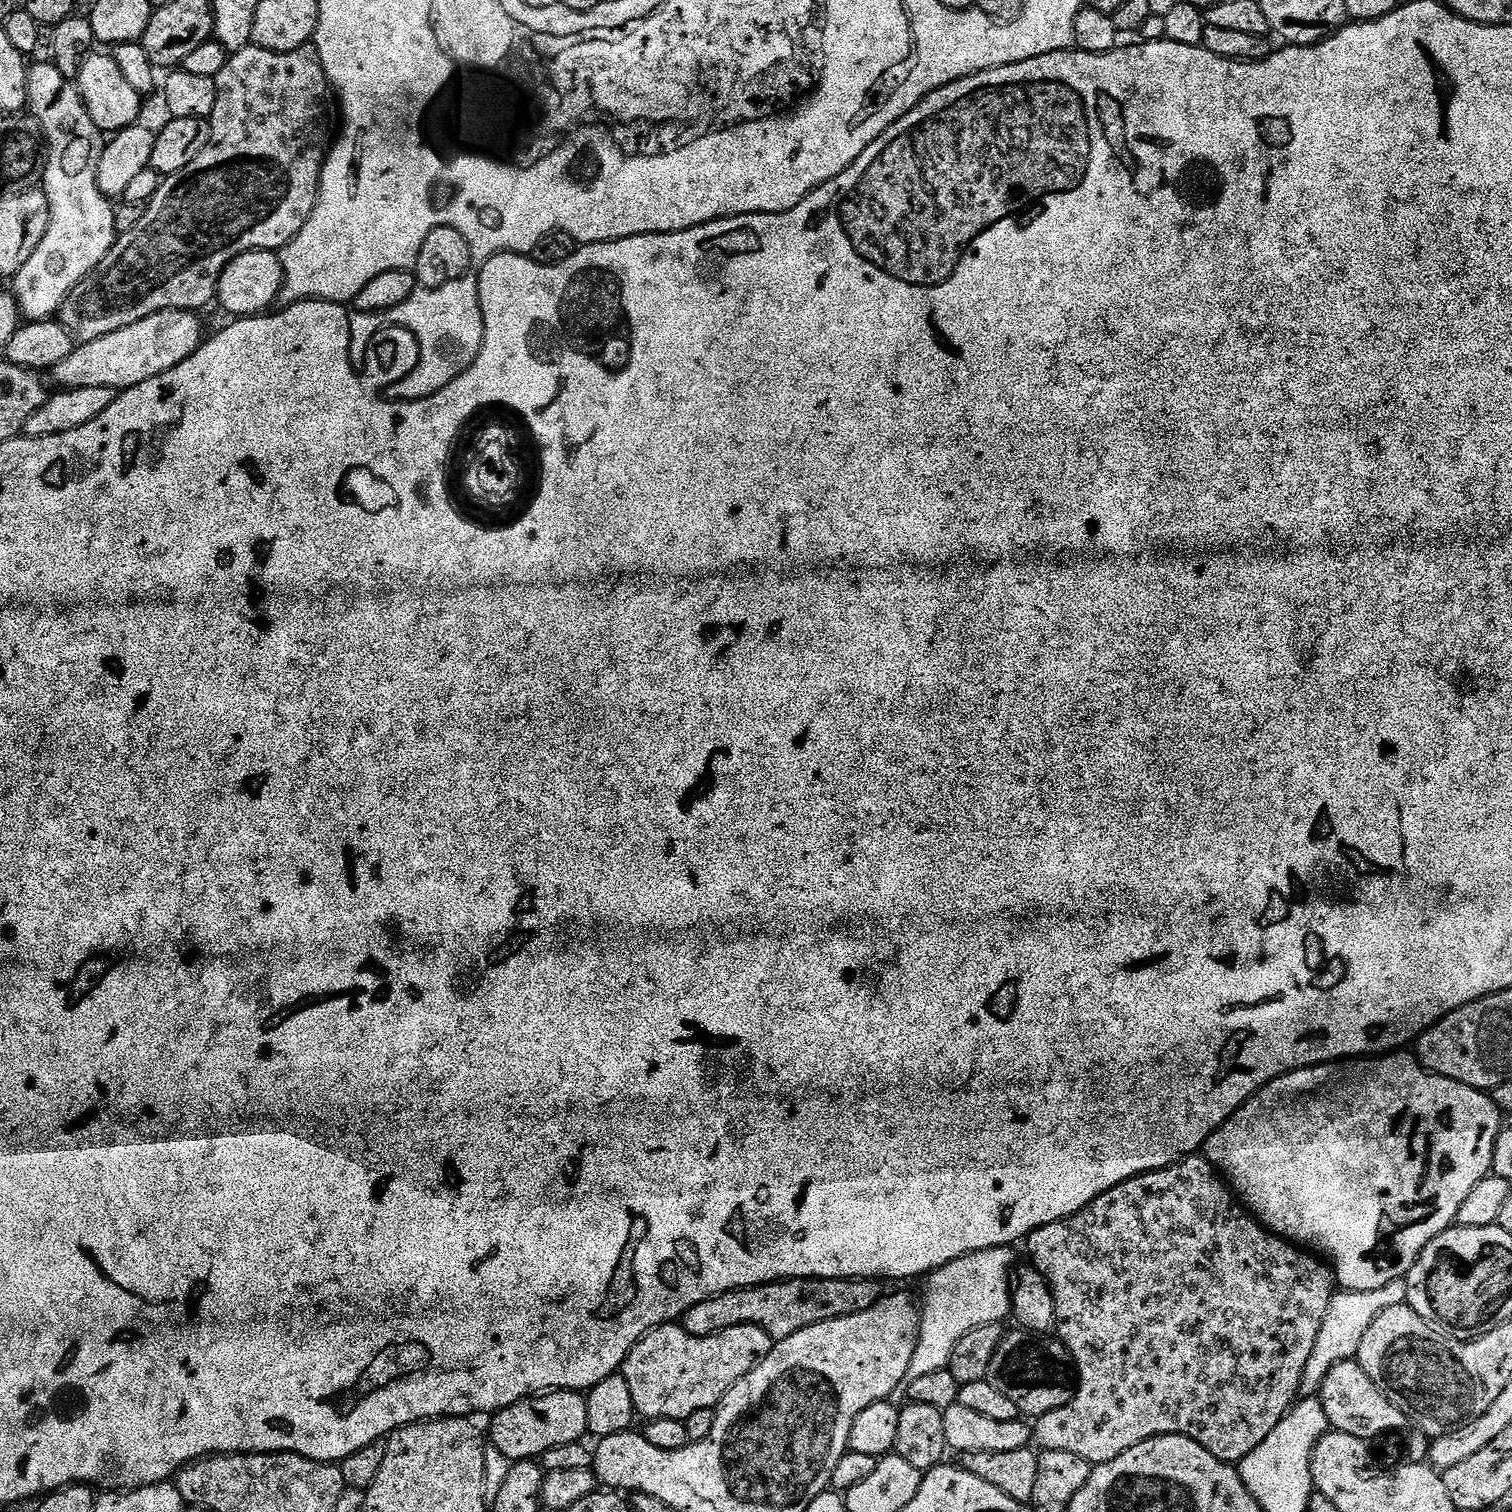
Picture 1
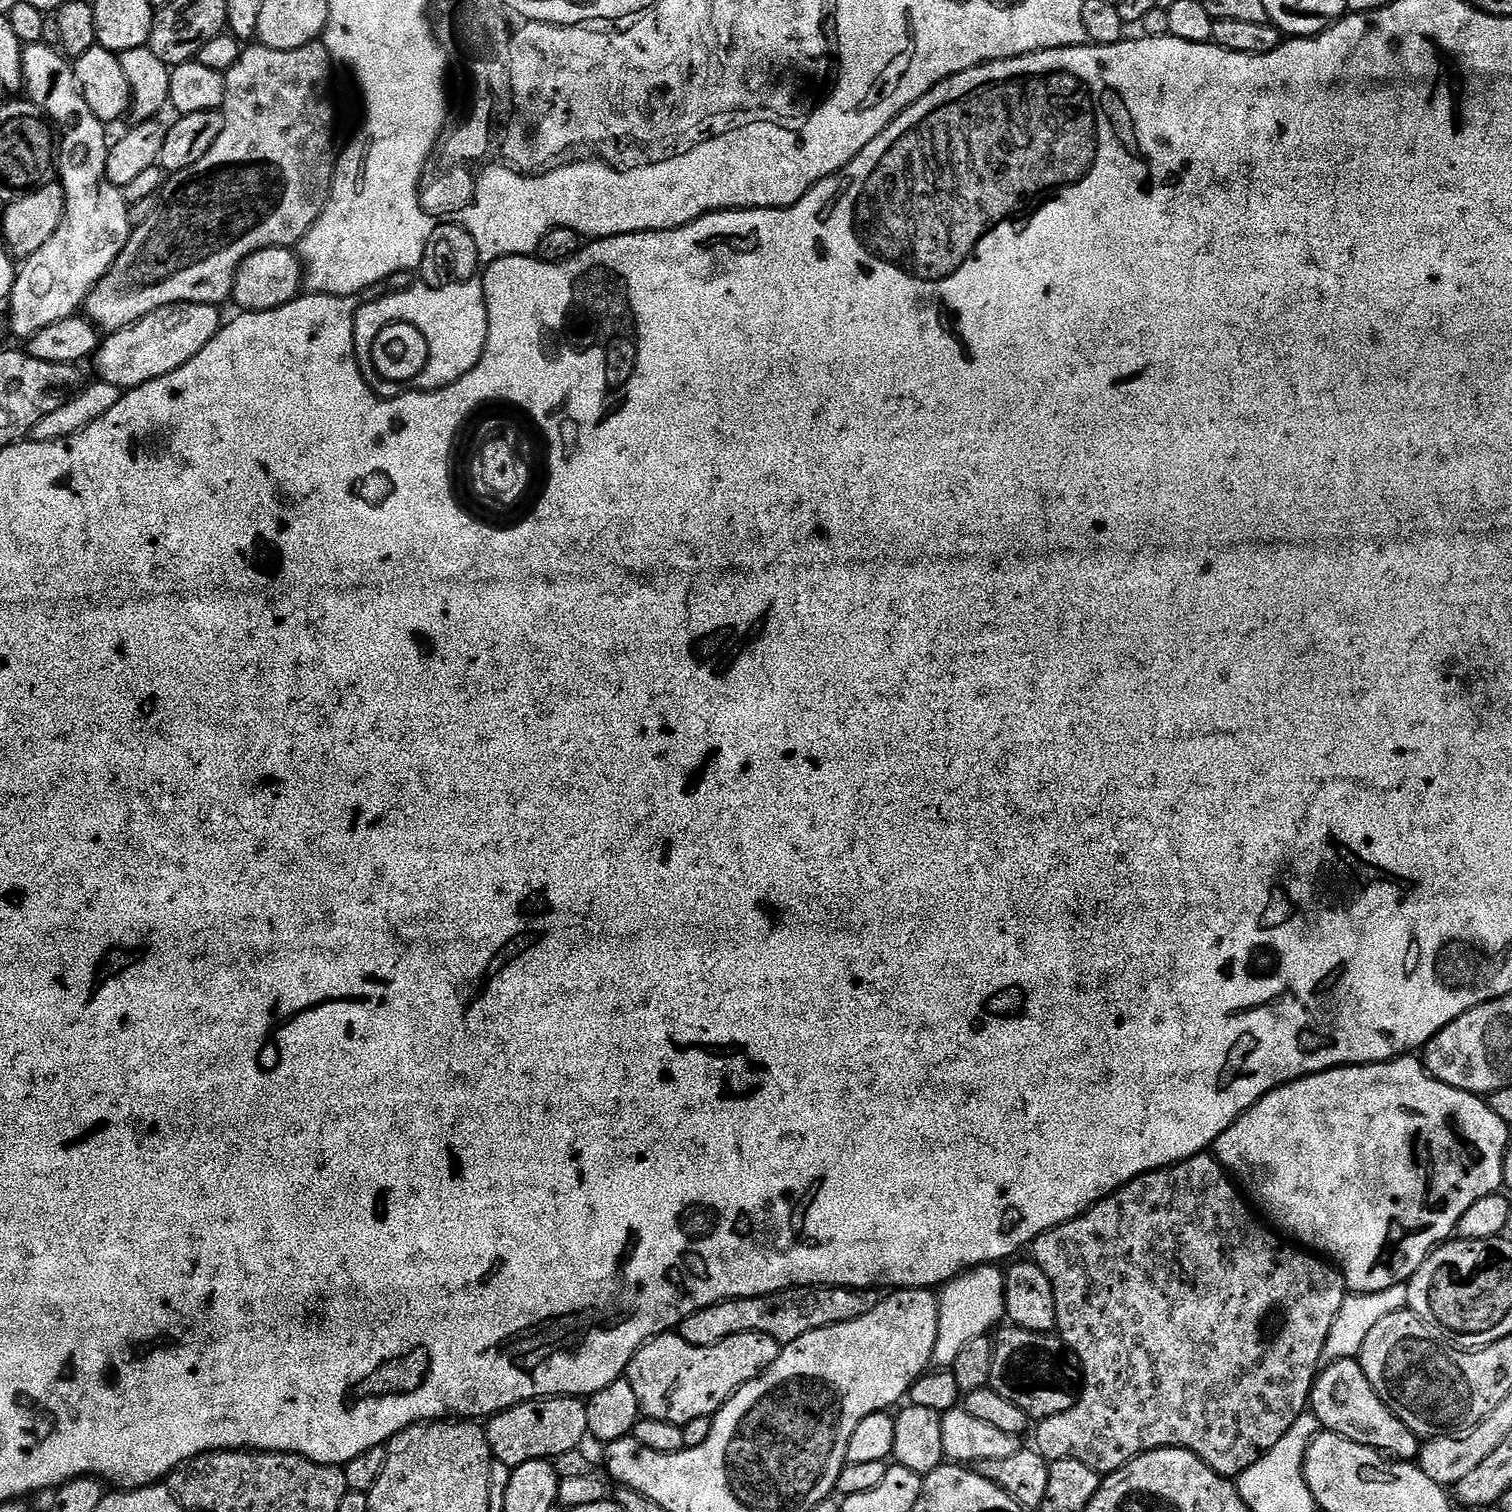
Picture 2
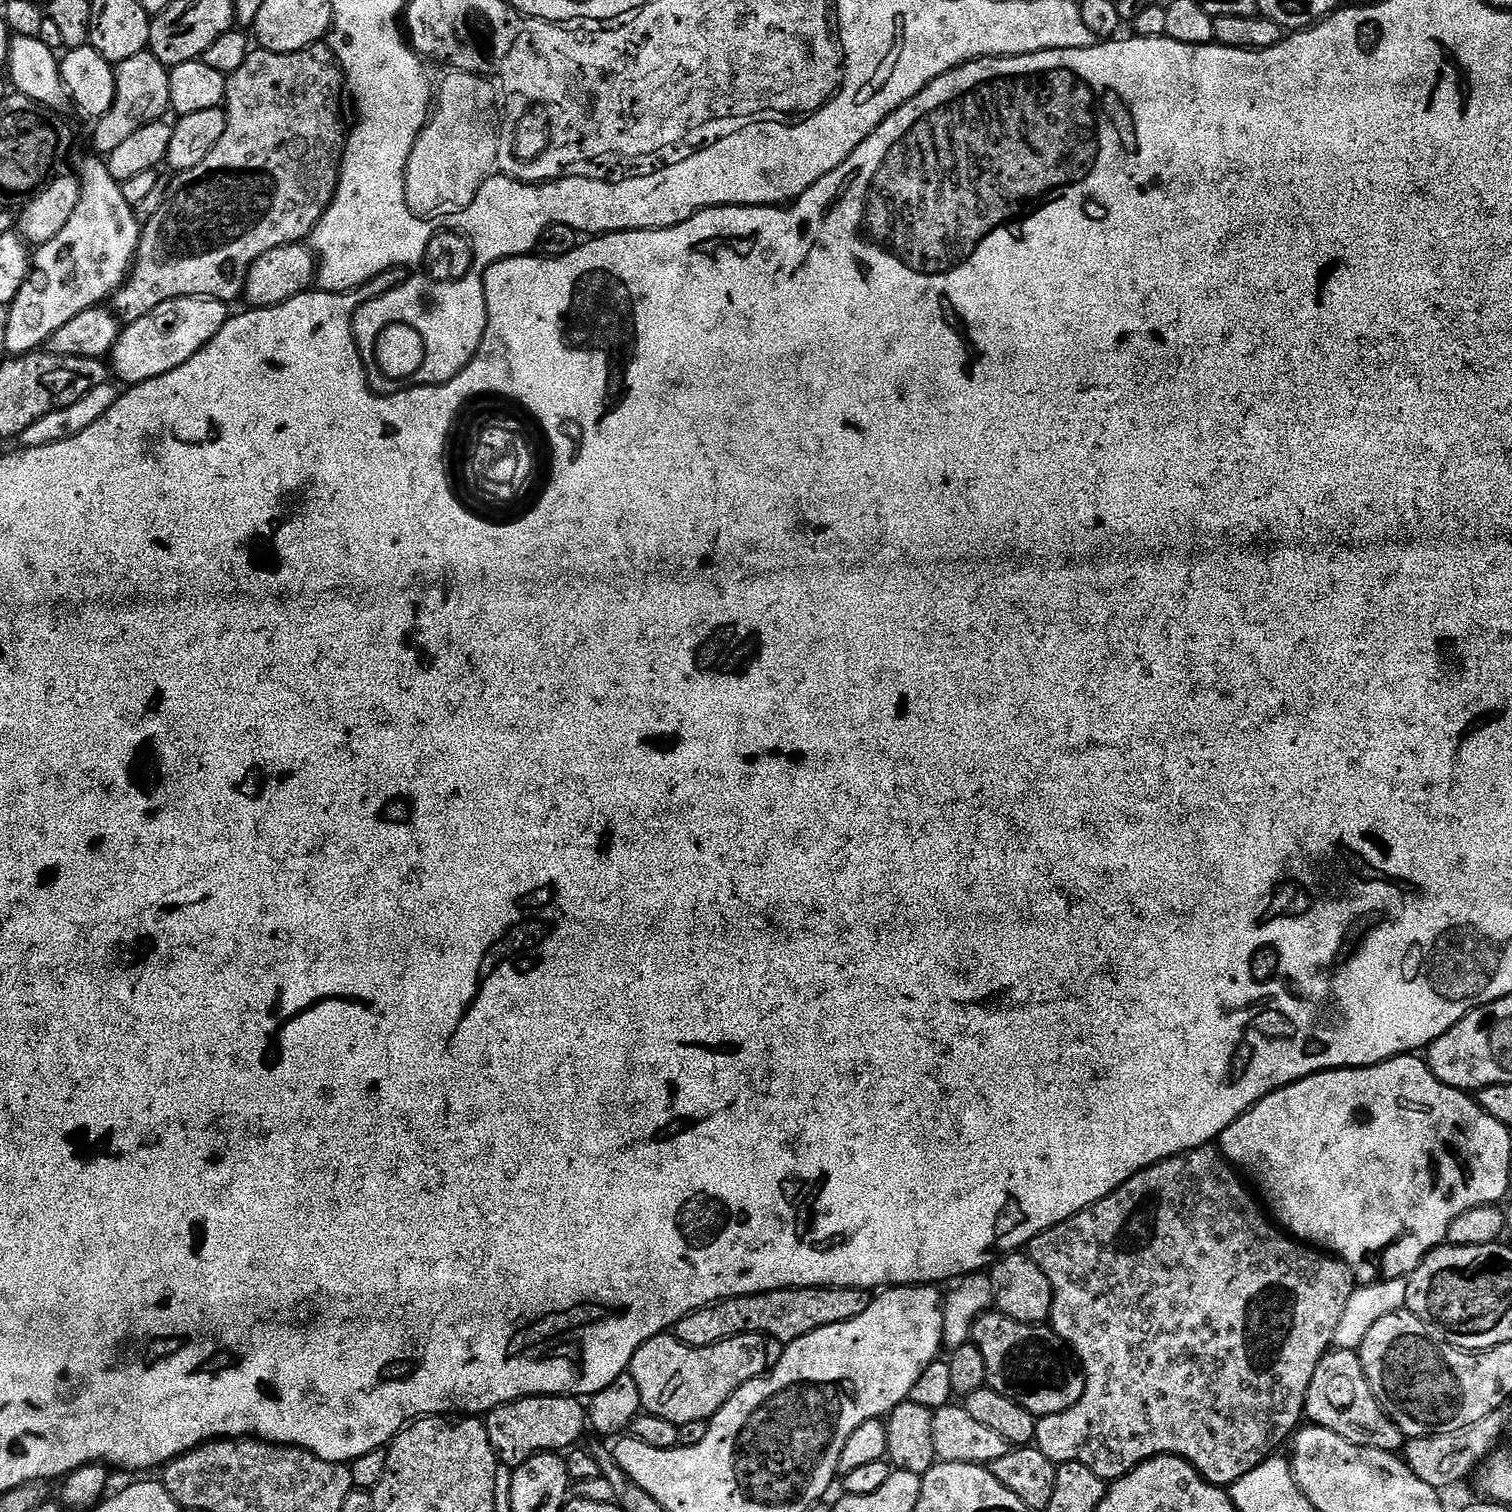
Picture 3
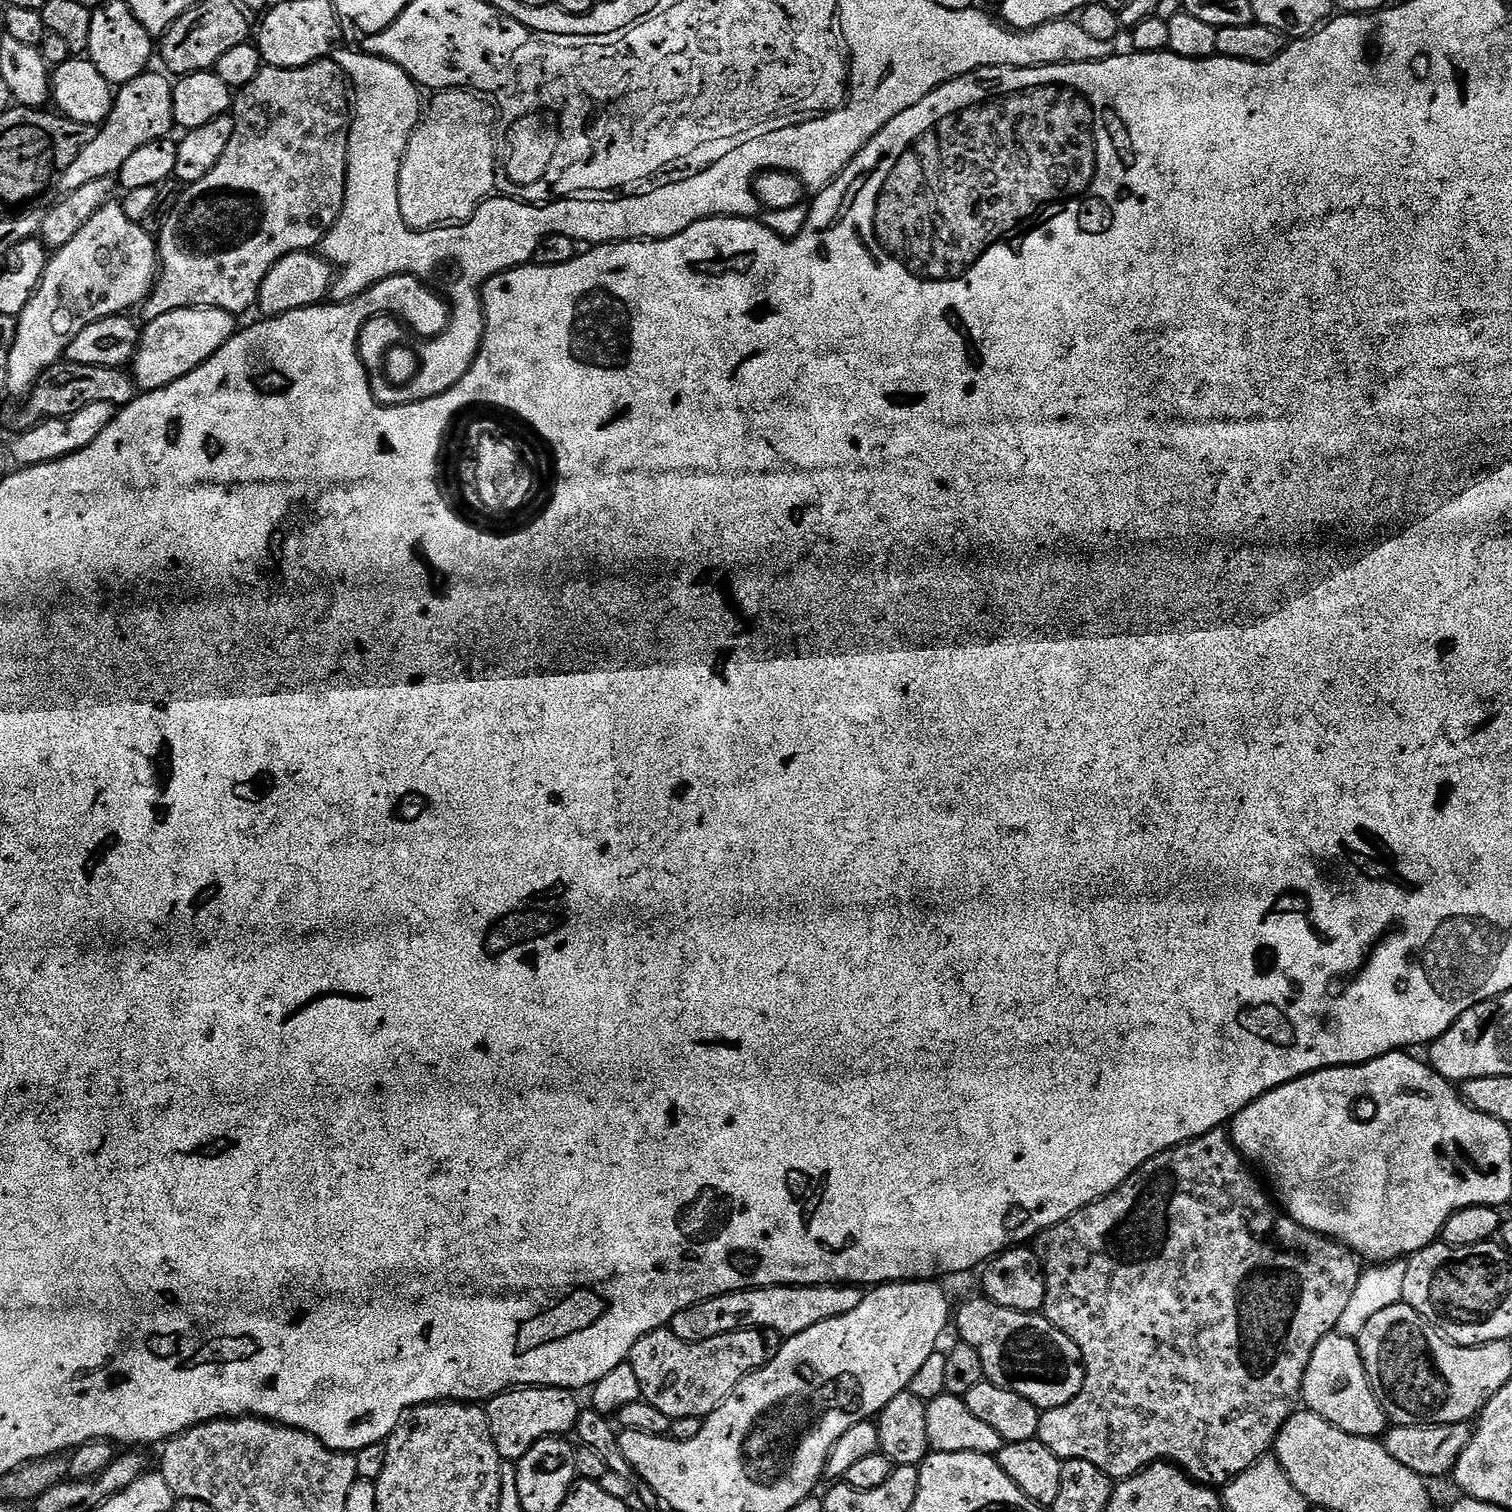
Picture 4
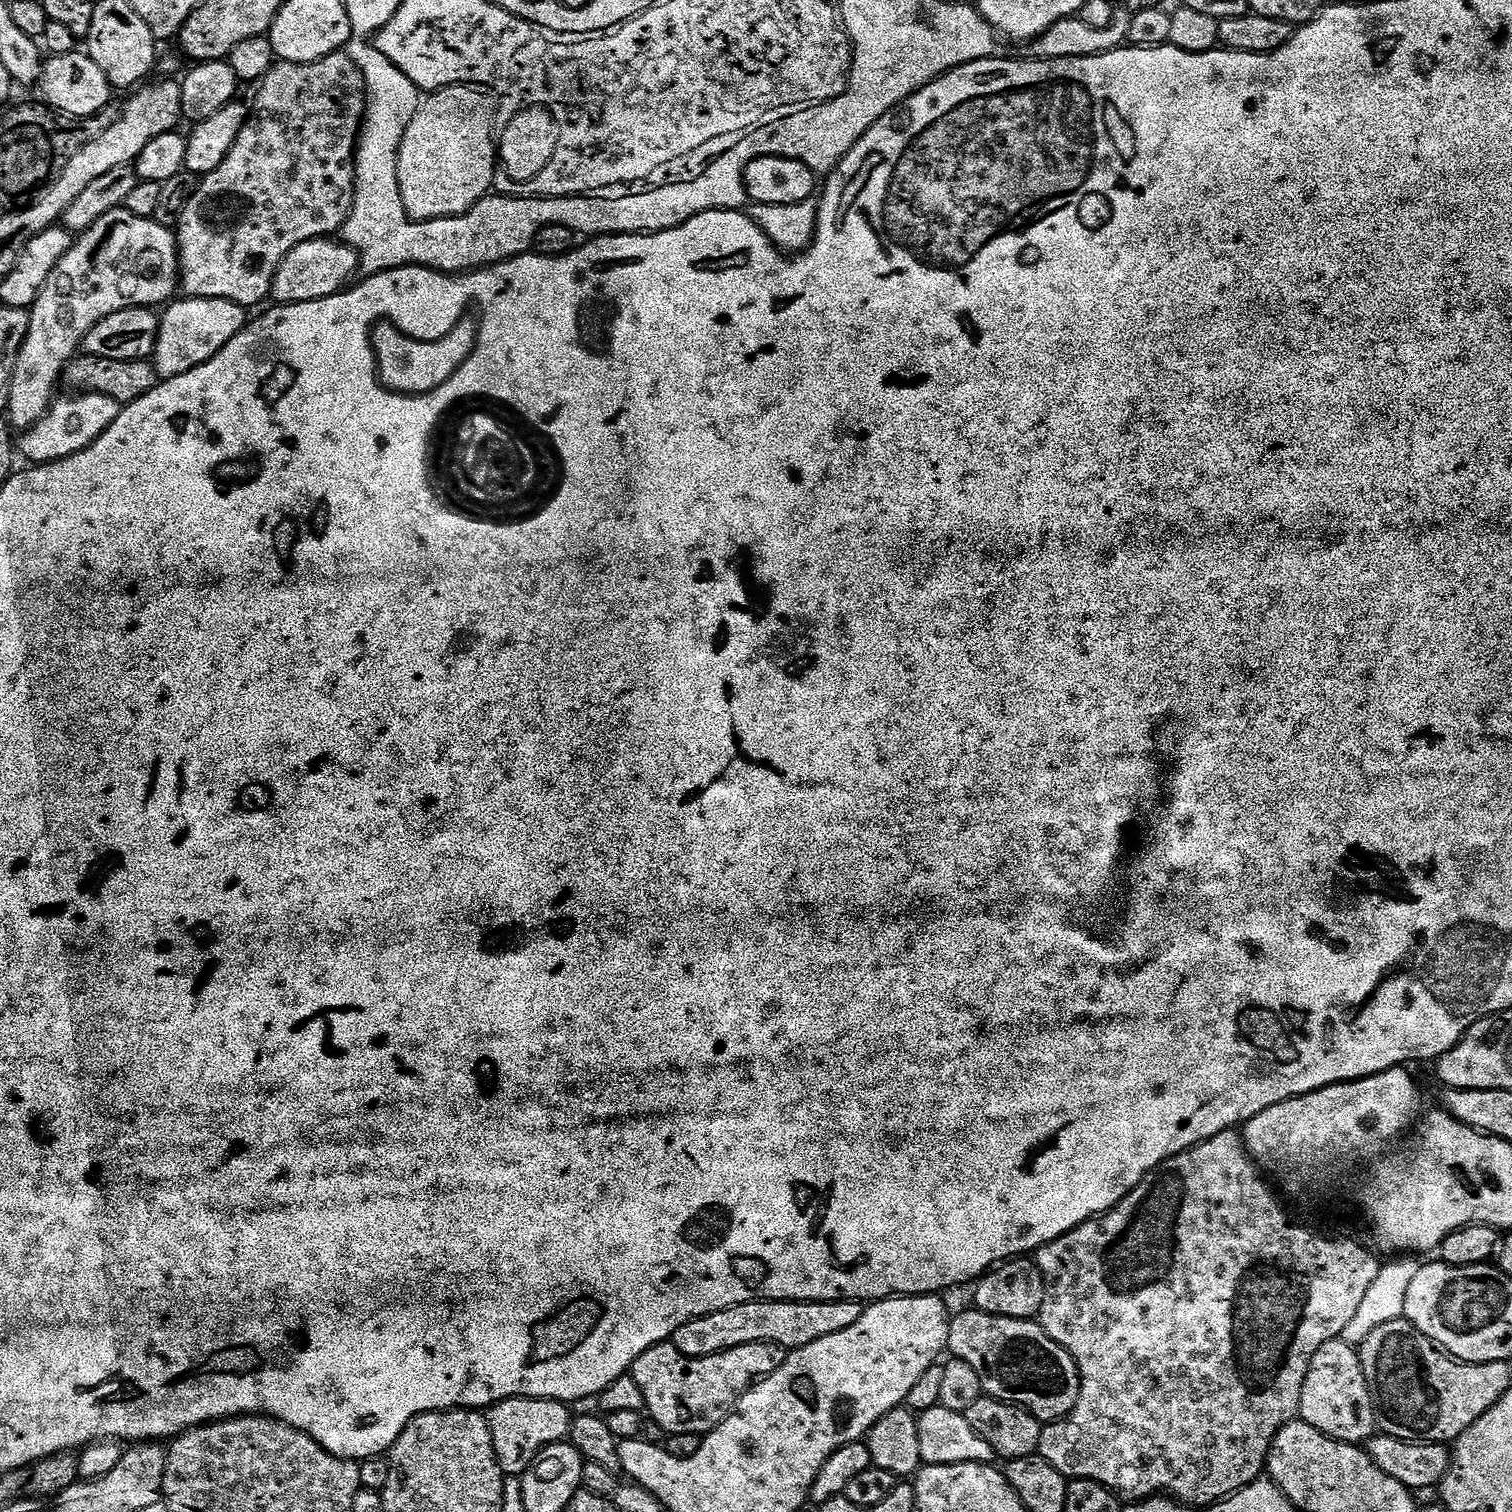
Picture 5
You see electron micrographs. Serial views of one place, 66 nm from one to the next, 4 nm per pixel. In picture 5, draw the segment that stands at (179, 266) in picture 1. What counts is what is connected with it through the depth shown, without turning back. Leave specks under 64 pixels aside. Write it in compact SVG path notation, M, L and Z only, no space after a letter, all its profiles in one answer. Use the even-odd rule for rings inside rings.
M345 54L327 56L325 60L319 60L313 64L285 64L277 63L264 75L255 89L256 97L250 100L250 115L247 122L242 126L230 154L226 154L226 162L218 166L211 174L203 177L200 184L189 195L184 202L184 209L181 210L178 219L174 224L176 243L180 254L180 278L179 287L183 295L198 300L229 300L239 304L245 310L251 310L255 304L266 301L272 295L272 283L276 277L276 271L281 262L298 246L307 240L318 240L331 237L343 229L345 220L352 212L354 202L354 190L356 189L356 142L364 119L366 107L366 93L364 91L364 77L357 66Z

